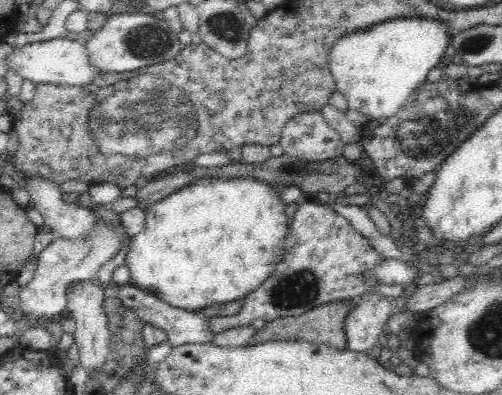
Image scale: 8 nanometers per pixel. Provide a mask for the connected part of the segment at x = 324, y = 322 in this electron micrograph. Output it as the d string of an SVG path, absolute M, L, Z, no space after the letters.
M342 299L338 301L330 301L322 306L316 307L314 310L306 311L303 315L289 316L282 319L274 319L268 322L266 327L259 329L256 334L251 337L247 345L256 345L256 343L264 343L270 340L302 340L315 344L328 344L340 351L347 349L346 339L346 317L352 313L354 303L352 299Z

